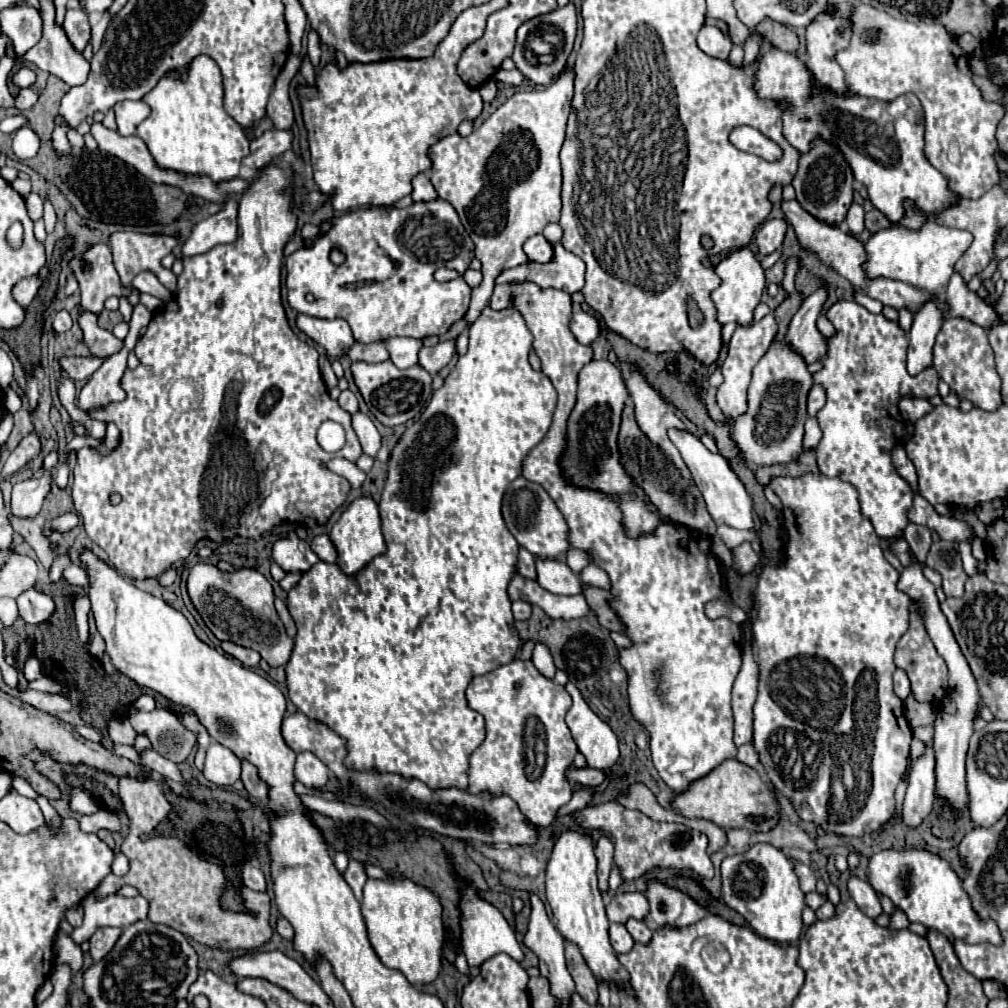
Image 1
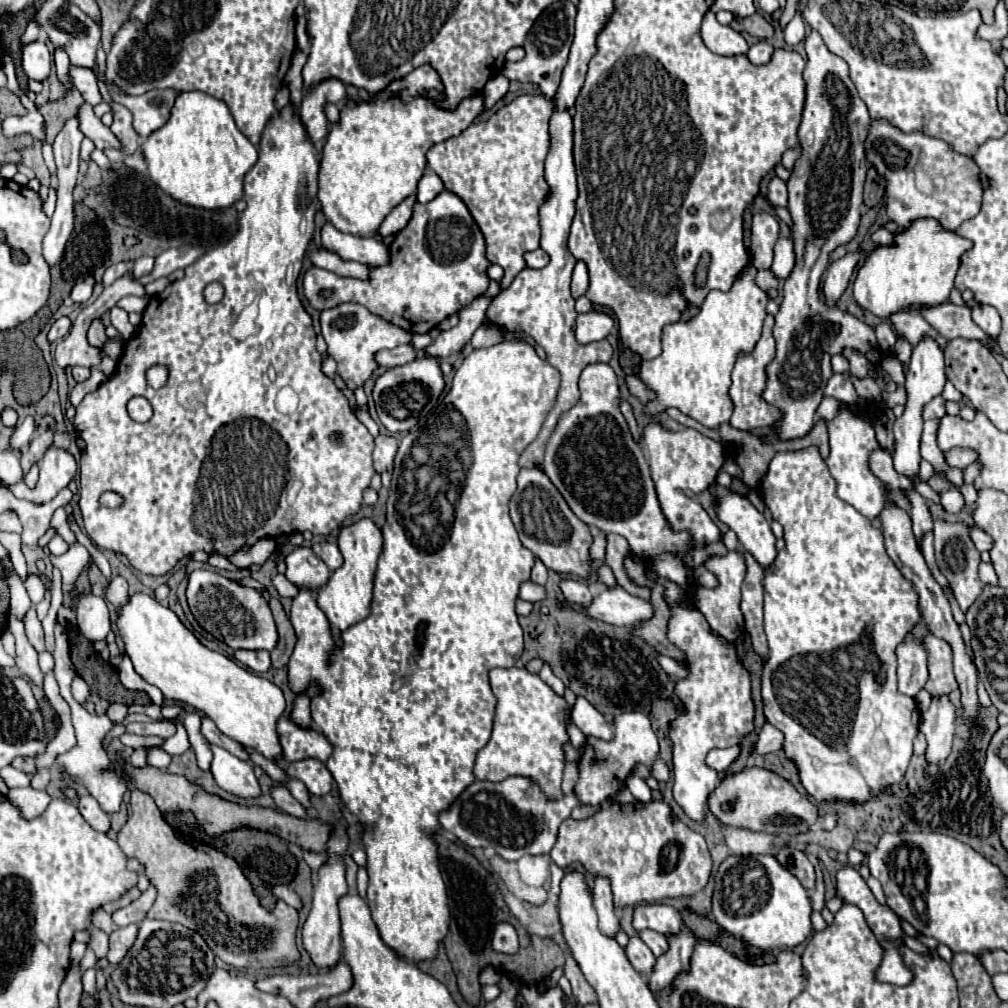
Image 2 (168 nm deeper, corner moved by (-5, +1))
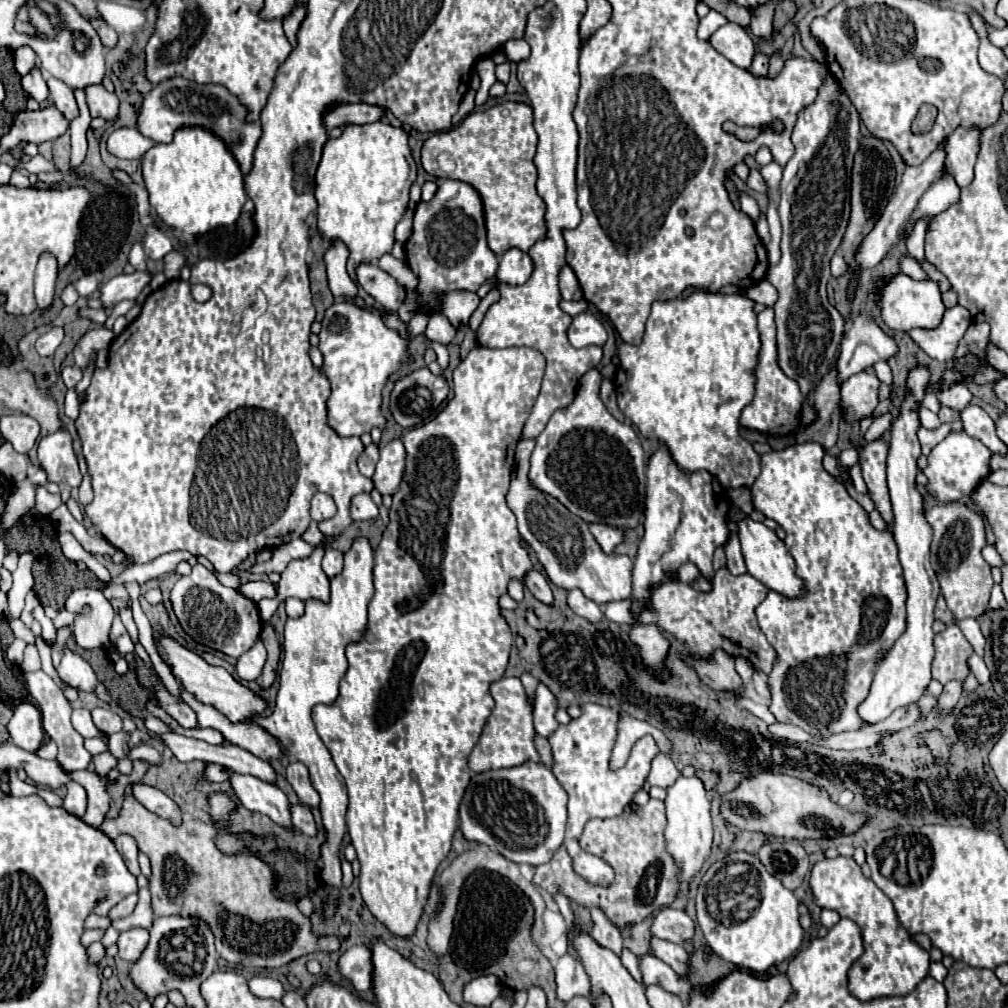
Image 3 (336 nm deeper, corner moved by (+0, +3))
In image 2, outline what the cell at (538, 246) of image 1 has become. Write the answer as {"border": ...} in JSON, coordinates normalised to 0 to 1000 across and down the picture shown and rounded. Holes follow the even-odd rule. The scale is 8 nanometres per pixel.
{"border":[[[539,247],[525,249],[519,255],[521,255],[521,261],[525,267],[539,267],[545,261],[545,255],[543,255],[543,251],[539,251]]]}

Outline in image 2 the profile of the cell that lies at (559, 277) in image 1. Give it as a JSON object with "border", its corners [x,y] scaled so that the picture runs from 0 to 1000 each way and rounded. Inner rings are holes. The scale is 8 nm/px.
{"border":[[[572,259],[570,269],[568,269],[568,279],[566,279],[566,293],[572,297],[580,293],[584,285],[584,273],[582,273],[582,263],[578,259]]]}

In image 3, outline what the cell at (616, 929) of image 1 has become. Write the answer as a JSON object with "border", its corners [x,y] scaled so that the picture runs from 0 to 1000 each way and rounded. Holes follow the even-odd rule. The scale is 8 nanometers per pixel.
{"border":[[[639,945],[633,949],[633,959],[637,965],[637,975],[639,977],[657,977],[661,983],[665,985],[673,985],[681,997],[683,993],[683,983],[685,983],[685,975],[677,973],[667,959],[663,959],[659,953],[655,953],[653,949],[649,949],[647,945]]]}

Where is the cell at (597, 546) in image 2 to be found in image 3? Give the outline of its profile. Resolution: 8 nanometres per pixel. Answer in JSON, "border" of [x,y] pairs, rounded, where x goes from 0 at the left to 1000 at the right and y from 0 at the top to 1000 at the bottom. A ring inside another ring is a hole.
{"border":[[[587,519],[585,521],[585,529],[589,531],[591,539],[595,541],[595,545],[599,549],[607,549],[609,543],[617,537],[619,533],[619,527],[615,525],[609,525],[609,523],[603,523],[603,521],[595,521],[595,519]]]}

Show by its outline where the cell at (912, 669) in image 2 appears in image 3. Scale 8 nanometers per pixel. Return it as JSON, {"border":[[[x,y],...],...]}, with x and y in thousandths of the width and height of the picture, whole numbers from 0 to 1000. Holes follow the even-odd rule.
{"border":[[[911,360],[901,370],[899,392],[893,402],[893,410],[885,420],[885,434],[883,434],[883,447],[881,447],[881,483],[883,483],[883,495],[887,505],[885,531],[893,547],[893,559],[897,563],[897,574],[901,584],[901,596],[899,596],[901,614],[899,614],[899,626],[891,632],[891,636],[885,640],[885,644],[871,660],[863,682],[863,689],[851,701],[853,711],[861,717],[871,717],[881,709],[885,709],[887,703],[909,697],[925,674],[923,672],[923,658],[927,654],[925,616],[927,616],[927,598],[933,588],[933,580],[927,570],[927,564],[923,563],[925,527],[917,513],[915,491],[909,485],[909,469],[911,469],[909,455],[915,451],[913,438],[911,438],[911,426],[913,426],[911,406],[915,404],[915,396],[919,392],[921,382],[923,382],[923,366]]]}

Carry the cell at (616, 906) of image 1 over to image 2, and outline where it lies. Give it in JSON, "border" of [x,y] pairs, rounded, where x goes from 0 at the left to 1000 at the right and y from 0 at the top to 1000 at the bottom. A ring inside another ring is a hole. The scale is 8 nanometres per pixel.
{"border":[[[646,896],[646,898],[630,900],[628,918],[630,918],[632,924],[646,922],[654,928],[666,930],[666,928],[676,926],[678,912],[676,912],[674,904],[670,904],[668,900],[664,900],[660,896]]]}

